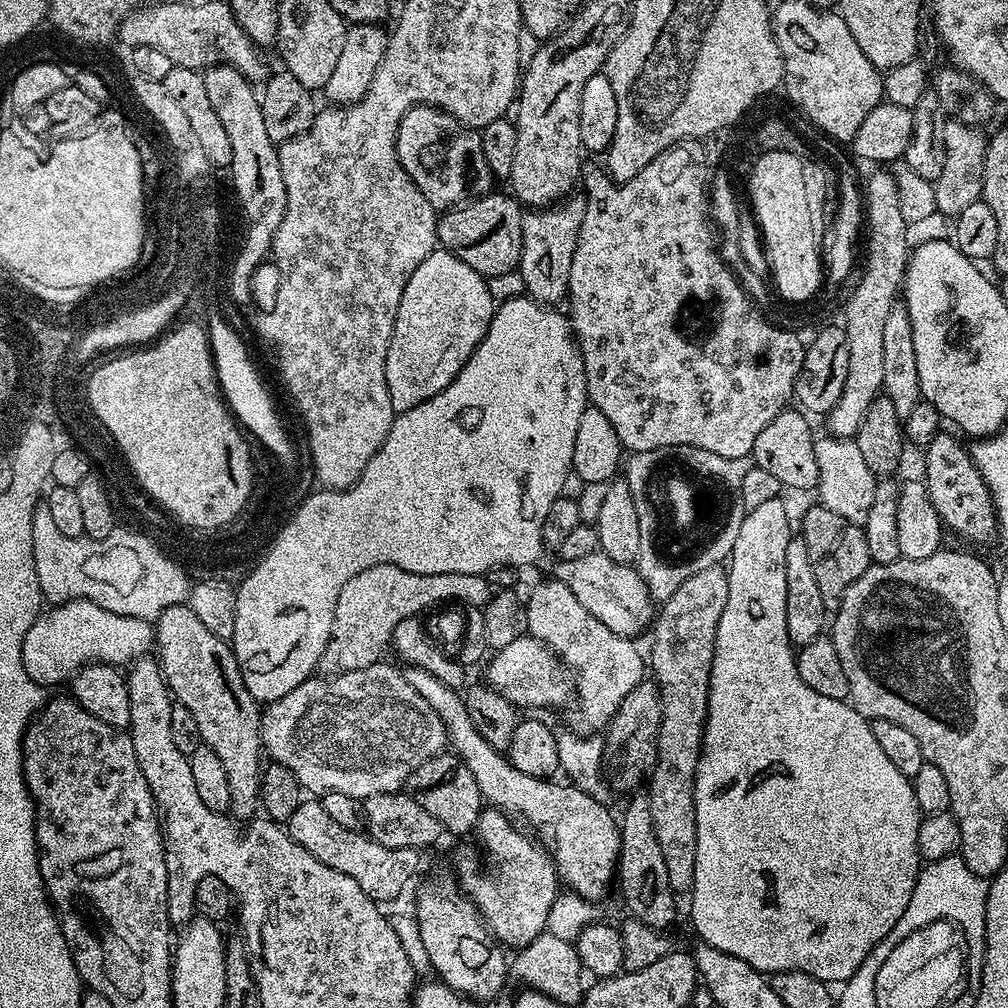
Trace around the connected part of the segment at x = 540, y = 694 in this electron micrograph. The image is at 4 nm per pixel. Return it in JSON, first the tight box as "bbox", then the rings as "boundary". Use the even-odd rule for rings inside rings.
{"bbox":[487,636,573,709],"boundary":[[[523,636],[510,642],[510,646],[495,649],[493,656],[496,657],[492,661],[487,661],[487,683],[504,695],[511,704],[515,704],[517,709],[556,708],[573,695],[573,681],[560,657],[532,636]]]}

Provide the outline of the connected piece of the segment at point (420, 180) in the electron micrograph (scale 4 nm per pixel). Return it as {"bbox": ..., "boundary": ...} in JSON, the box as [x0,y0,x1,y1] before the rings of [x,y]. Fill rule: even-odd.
{"bbox":[396,104,494,210],"boundary":[[[416,104],[402,118],[402,122],[396,131],[396,163],[406,170],[409,178],[416,183],[418,190],[438,210],[448,210],[453,206],[467,204],[469,200],[477,200],[480,196],[486,196],[494,188],[494,177],[490,166],[486,166],[486,154],[482,154],[482,142],[480,132],[476,130],[460,130],[457,136],[448,136],[444,131],[453,127],[454,121],[447,112],[438,108],[432,108],[429,104]]]}

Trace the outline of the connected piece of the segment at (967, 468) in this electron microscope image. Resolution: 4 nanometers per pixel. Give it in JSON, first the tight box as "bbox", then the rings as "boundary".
{"bbox":[923,430,998,544],"boundary":[[[941,430],[923,449],[923,479],[928,486],[930,502],[938,510],[940,523],[949,533],[957,532],[964,540],[972,544],[988,544],[998,536],[996,523],[996,503],[992,501],[990,490],[972,461],[972,453],[963,448],[947,431]]]}

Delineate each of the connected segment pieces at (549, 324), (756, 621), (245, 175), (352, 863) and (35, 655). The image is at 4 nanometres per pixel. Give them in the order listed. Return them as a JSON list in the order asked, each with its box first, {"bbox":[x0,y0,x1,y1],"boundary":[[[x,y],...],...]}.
[{"bbox":[230,295,589,706],"boundary":[[[527,295],[516,296],[513,300],[503,301],[492,315],[490,326],[478,342],[474,354],[462,366],[462,370],[434,398],[424,400],[418,406],[399,413],[390,426],[390,434],[386,434],[386,442],[370,458],[366,470],[356,482],[343,490],[316,490],[312,495],[312,558],[304,558],[304,572],[288,572],[274,578],[274,590],[266,594],[266,600],[246,600],[246,606],[236,606],[233,636],[230,647],[236,655],[236,661],[242,674],[242,682],[246,690],[250,690],[257,702],[267,706],[275,700],[281,700],[290,690],[294,690],[302,682],[306,682],[317,671],[322,650],[326,650],[326,642],[334,626],[334,610],[338,602],[338,594],[342,594],[342,586],[354,578],[354,574],[362,574],[362,570],[370,570],[375,564],[393,564],[402,570],[410,570],[410,574],[474,574],[484,576],[493,568],[515,568],[524,570],[540,555],[546,552],[542,538],[542,522],[550,511],[552,501],[561,495],[562,481],[572,471],[574,458],[574,438],[578,435],[578,422],[584,409],[589,407],[588,387],[584,373],[584,359],[580,346],[576,342],[572,326],[567,315],[564,316],[552,306],[536,303]]]},{"bbox":[690,498,922,982],"boundary":[[[777,498],[747,509],[742,526],[738,526],[738,538],[730,541],[732,561],[726,564],[726,610],[722,610],[722,618],[718,618],[714,658],[710,666],[708,713],[694,778],[698,846],[694,854],[694,883],[690,893],[692,924],[703,943],[726,954],[734,954],[734,958],[742,958],[742,962],[754,966],[754,970],[759,972],[805,972],[825,982],[846,982],[860,969],[862,962],[866,962],[878,942],[894,930],[898,918],[902,918],[902,914],[906,914],[906,906],[910,906],[910,894],[914,894],[914,882],[918,882],[922,867],[918,850],[918,826],[922,813],[914,798],[911,779],[898,771],[890,758],[886,758],[882,746],[878,746],[874,739],[868,717],[851,703],[826,698],[826,694],[810,690],[798,674],[796,652],[786,626],[786,546],[794,539],[794,532],[788,525],[788,512],[782,501]]]},{"bbox":[203,66,282,194],"boundary":[[[217,66],[203,69],[203,73],[206,82],[206,95],[210,97],[210,103],[218,113],[218,119],[222,122],[226,135],[230,137],[230,150],[232,151],[231,191],[236,192],[239,188],[246,188],[256,194],[258,184],[270,182],[266,178],[260,180],[258,176],[282,176],[278,146],[270,138],[270,134],[266,134],[266,122],[262,119],[262,106],[257,89],[256,92],[252,89],[255,88],[253,81],[247,80],[237,68]]]},{"bbox":[286,798,421,901],"boundary":[[[304,798],[286,823],[290,838],[298,842],[310,854],[314,854],[326,866],[350,874],[362,886],[366,895],[374,901],[396,900],[404,892],[404,887],[416,876],[420,868],[421,853],[415,848],[387,848],[360,830],[346,830],[330,822],[326,810],[322,810],[319,799]]]},{"bbox":[22,600,154,686],"boundary":[[[68,600],[49,609],[41,611],[22,642],[22,666],[39,684],[51,686],[64,679],[65,683],[89,662],[128,666],[153,647],[154,628],[149,621],[119,616],[89,600]]]}]

